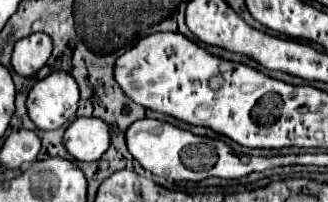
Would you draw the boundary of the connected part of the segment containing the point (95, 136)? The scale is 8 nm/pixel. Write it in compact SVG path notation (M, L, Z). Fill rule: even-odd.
M78 117L64 133L64 145L78 161L96 161L110 147L110 129L98 117Z

